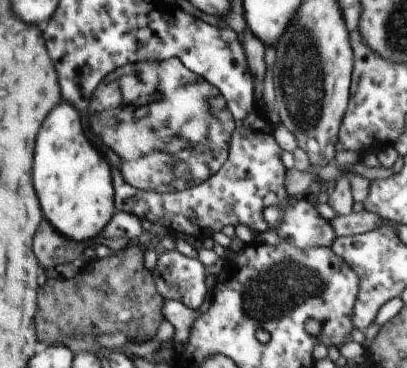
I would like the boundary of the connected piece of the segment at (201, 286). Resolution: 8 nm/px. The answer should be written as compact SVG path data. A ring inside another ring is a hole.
M166 250L158 257L151 273L164 298L180 300L188 308L198 311L208 294L204 269L199 259Z

